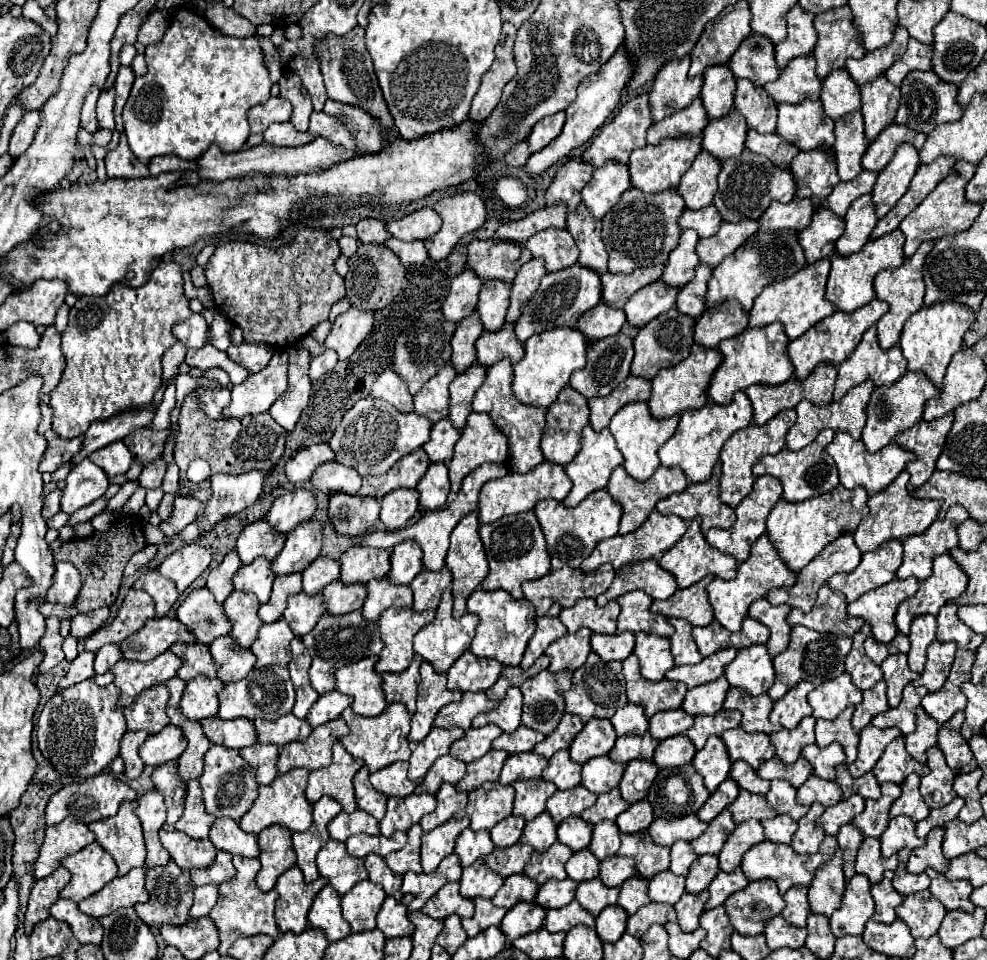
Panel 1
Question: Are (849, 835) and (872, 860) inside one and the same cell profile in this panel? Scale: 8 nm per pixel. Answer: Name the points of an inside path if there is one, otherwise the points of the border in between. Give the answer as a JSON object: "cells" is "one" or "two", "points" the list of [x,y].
{"cells":"two","points":[[856,873],[856,855],[859,851],[859,848],[861,847],[861,844],[863,843],[864,837]]}

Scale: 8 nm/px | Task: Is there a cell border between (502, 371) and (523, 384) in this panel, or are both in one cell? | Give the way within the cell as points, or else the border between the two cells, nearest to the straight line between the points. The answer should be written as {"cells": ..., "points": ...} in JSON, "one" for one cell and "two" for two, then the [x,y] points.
{"cells":"two","points":[[513,365],[513,394],[523,404],[536,407],[545,407],[546,409],[548,409]]}

